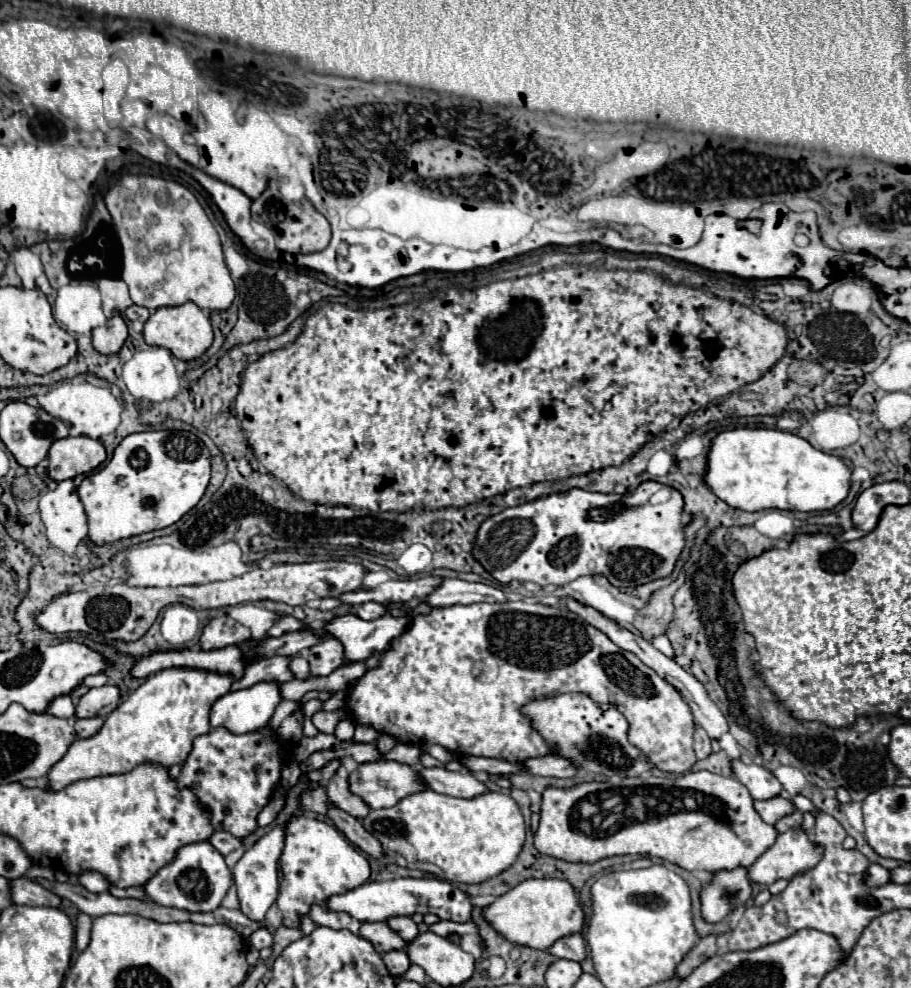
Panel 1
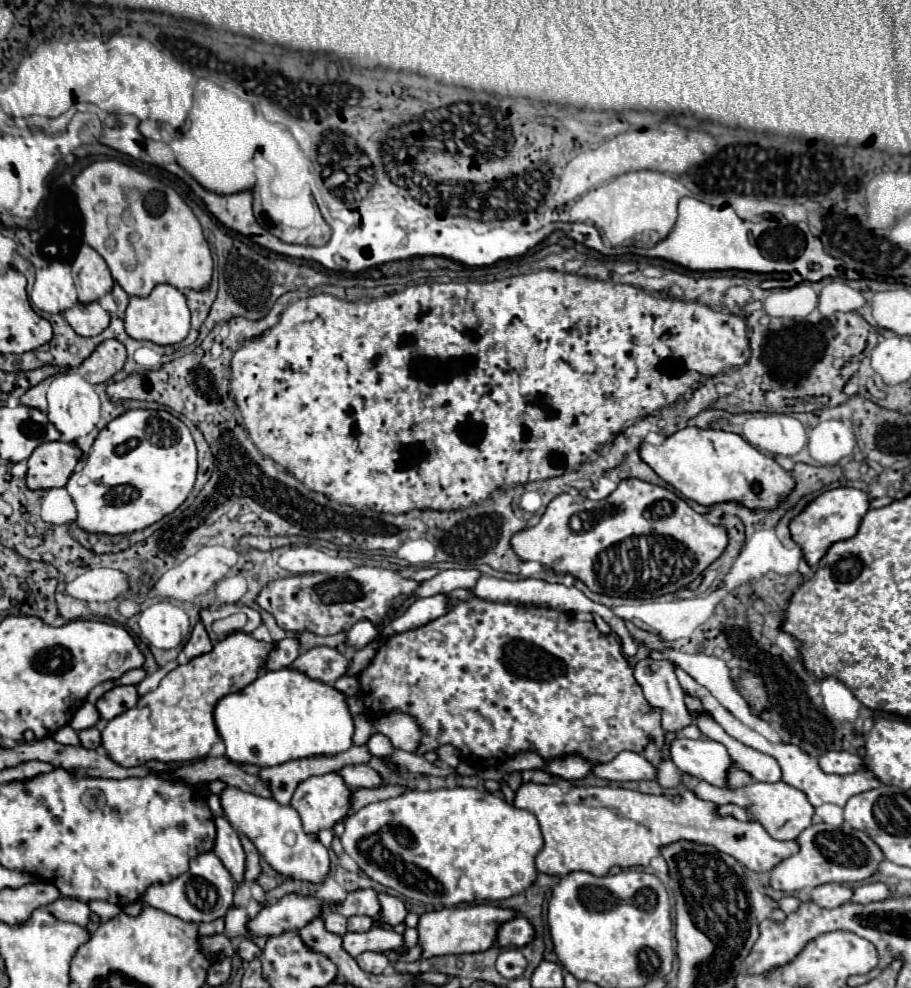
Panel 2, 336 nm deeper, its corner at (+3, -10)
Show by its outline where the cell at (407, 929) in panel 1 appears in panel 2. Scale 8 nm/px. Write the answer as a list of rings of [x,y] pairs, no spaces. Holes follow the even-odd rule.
[[[372,888],[348,892],[346,898],[336,904],[336,912],[346,916],[346,918],[356,916],[356,914],[366,914],[374,920],[380,920],[378,910],[380,910],[380,904],[378,904],[378,898],[376,898],[376,890],[372,890]]]

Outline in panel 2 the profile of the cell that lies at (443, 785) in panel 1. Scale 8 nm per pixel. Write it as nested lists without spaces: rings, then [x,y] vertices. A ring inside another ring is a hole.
[[[352,764],[352,766],[342,766],[340,770],[336,770],[336,774],[342,776],[342,780],[348,786],[364,786],[364,788],[376,788],[382,784],[382,778],[378,772],[374,772],[370,766],[366,764]]]

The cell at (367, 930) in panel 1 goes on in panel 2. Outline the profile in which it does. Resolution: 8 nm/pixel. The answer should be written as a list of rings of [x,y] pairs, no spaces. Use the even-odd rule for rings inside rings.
[[[350,916],[348,918],[350,932],[366,932],[370,928],[372,928],[372,918],[368,918],[368,916]]]

